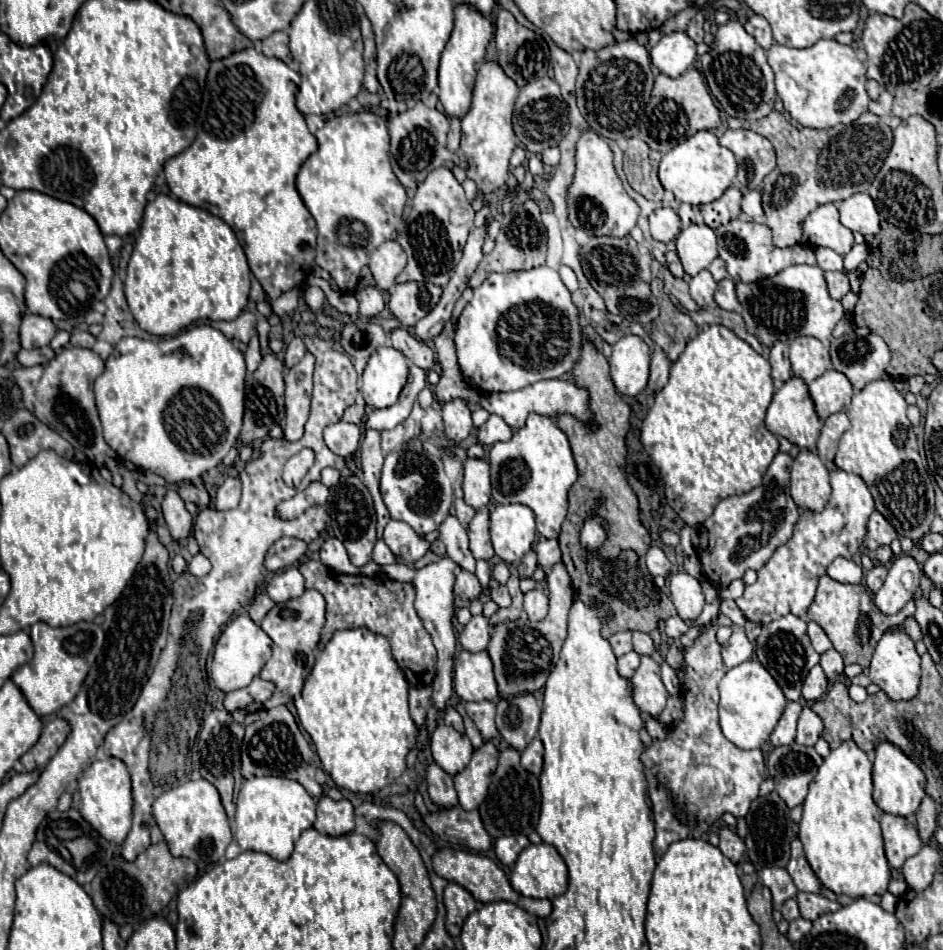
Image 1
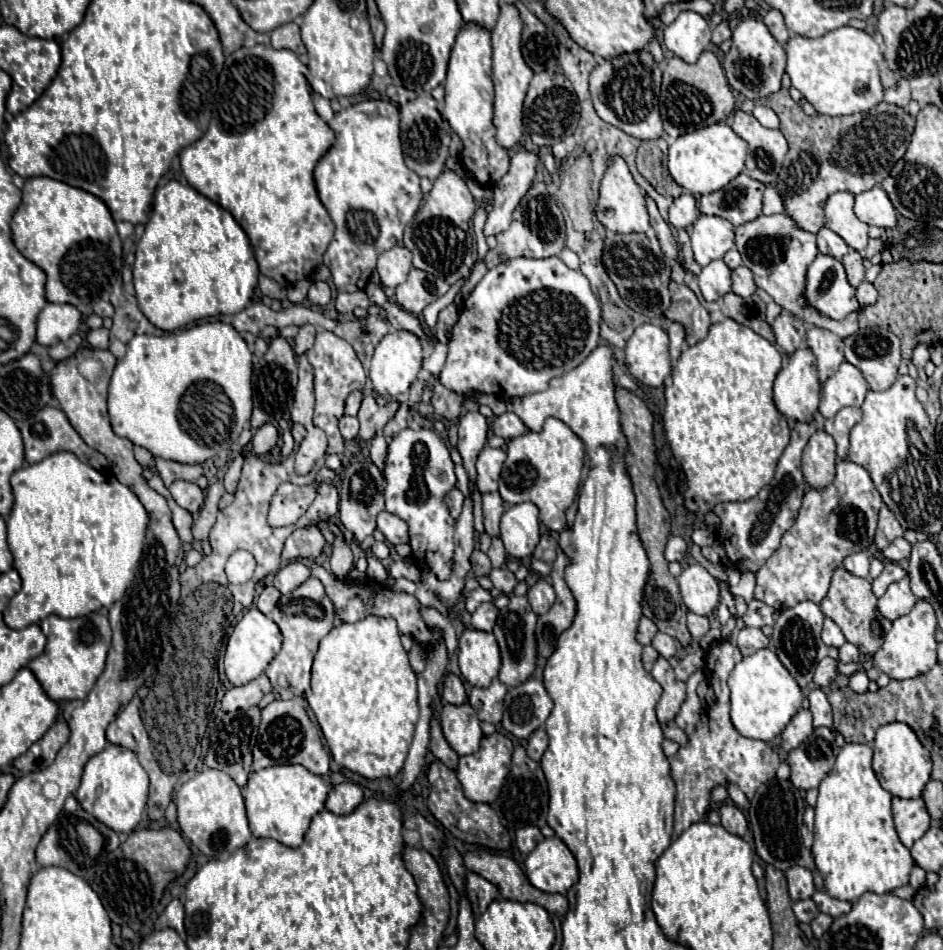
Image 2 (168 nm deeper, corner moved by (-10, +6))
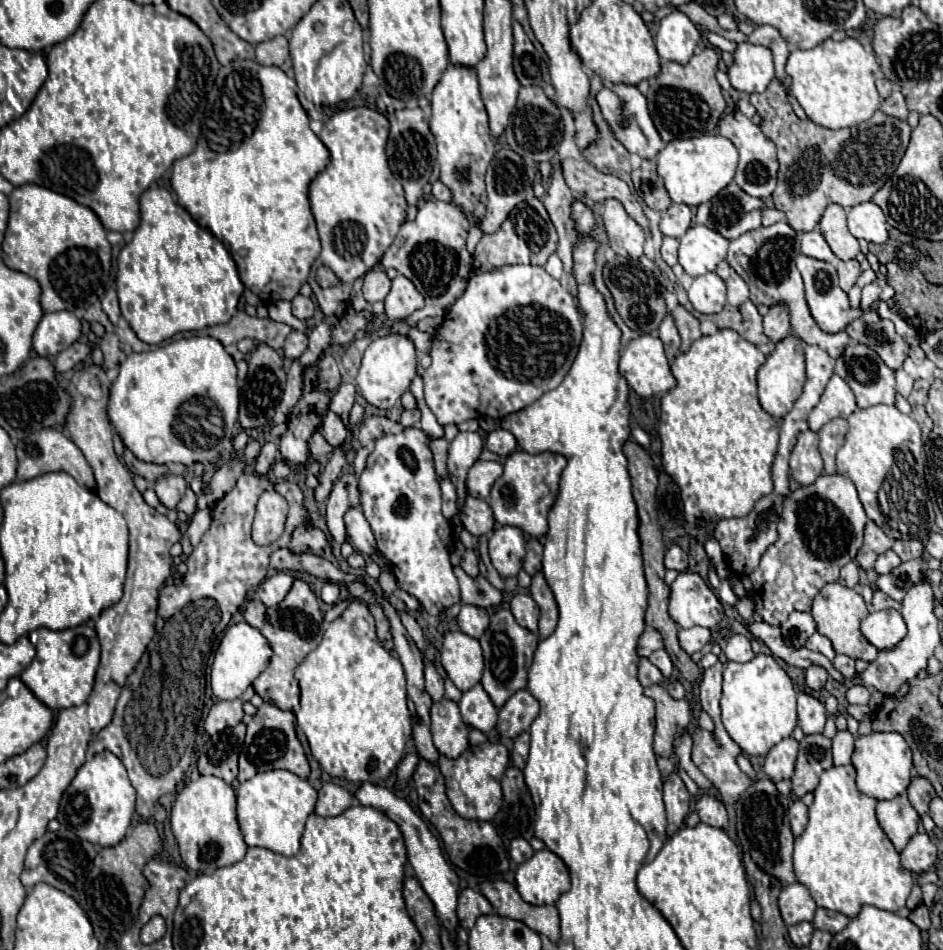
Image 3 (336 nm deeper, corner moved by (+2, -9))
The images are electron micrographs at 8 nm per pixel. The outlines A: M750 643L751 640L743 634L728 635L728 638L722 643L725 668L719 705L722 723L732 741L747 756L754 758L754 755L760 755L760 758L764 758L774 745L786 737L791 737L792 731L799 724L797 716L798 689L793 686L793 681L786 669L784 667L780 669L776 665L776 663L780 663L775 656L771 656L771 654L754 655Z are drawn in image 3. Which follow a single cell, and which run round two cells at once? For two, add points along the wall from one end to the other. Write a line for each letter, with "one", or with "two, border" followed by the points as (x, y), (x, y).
A: two, border (755, 656), (745, 662), (724, 661)

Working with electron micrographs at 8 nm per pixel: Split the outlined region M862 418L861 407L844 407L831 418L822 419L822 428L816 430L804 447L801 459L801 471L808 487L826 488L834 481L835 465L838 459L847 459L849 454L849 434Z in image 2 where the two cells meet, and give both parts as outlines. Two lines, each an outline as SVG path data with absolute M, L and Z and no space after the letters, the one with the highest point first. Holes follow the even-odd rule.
M844 407L835 416L822 419L822 429L830 434L836 443L838 459L847 459L849 454L849 434L861 418L861 407Z
M824 429L816 430L804 447L801 471L808 487L826 488L834 481L837 464L837 446Z

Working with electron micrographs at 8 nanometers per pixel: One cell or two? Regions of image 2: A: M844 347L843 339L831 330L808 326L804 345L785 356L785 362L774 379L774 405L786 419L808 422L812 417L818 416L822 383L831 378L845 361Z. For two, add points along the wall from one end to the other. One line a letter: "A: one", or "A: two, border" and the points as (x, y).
A: two, border (804, 344), (813, 353), (817, 378), (821, 383)

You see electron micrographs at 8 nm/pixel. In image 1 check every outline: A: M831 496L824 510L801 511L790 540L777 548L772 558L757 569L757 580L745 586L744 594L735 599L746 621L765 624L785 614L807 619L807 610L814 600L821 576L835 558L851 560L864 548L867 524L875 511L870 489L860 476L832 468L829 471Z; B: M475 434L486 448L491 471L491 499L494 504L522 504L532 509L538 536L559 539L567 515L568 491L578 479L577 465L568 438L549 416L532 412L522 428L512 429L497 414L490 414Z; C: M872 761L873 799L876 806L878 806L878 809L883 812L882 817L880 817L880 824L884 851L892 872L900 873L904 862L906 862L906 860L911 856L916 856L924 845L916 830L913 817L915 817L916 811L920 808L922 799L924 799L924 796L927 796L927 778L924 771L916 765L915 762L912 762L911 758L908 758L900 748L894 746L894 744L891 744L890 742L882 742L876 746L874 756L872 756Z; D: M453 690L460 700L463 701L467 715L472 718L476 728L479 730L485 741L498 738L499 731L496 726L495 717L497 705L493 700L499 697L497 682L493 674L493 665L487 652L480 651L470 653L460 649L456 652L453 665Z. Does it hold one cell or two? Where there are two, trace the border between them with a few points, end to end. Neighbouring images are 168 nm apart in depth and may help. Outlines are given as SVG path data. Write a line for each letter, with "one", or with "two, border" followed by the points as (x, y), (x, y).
A: one
B: two, border (514, 430), (508, 439), (497, 441), (487, 449)
C: two, border (883, 813), (901, 815), (912, 819)
D: two, border (492, 701), (484, 699), (482, 701), (466, 701), (463, 703)

